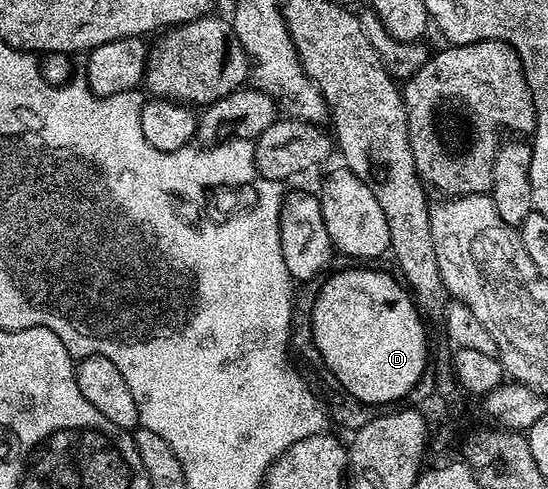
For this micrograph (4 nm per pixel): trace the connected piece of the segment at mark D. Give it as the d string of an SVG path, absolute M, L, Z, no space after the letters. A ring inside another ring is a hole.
M343 269L340 271L340 273L335 273L332 275L331 278L328 279L327 282L324 283L323 286L319 289L319 294L315 297L315 306L311 309L311 333L313 336L315 336L315 345L317 348L319 348L319 353L321 356L323 356L323 361L325 364L327 364L327 369L329 372L332 373L333 376L336 377L337 380L340 381L341 384L344 385L345 388L348 389L349 392L352 393L353 396L356 397L359 401L364 401L367 405L383 405L379 407L387 407L390 405L387 405L390 403L390 401L399 401L402 399L403 396L406 395L407 392L410 391L411 388L414 387L415 384L418 383L419 380L423 377L423 372L427 369L427 333L425 330L423 330L423 321L424 318L421 316L420 310L417 308L416 302L413 300L412 294L408 292L406 288L398 280L397 282L394 281L393 278L390 277L387 273L382 273L379 269Z

